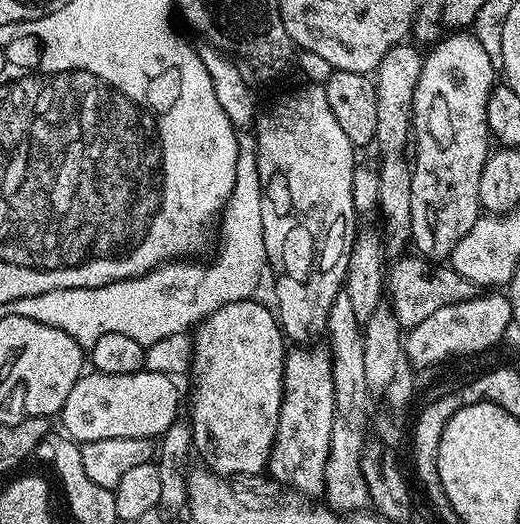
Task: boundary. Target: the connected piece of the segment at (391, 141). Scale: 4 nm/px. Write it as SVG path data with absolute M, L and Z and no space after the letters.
M402 43L389 52L379 63L379 67L375 70L375 80L377 82L377 98L379 99L378 126L376 127L376 139L374 141L375 149L381 152L381 165L378 164L377 170L380 175L379 179L379 199L378 212L381 213L383 219L382 249L385 253L386 260L394 261L406 252L406 245L412 240L411 223L411 177L412 168L407 157L404 157L403 151L411 141L412 134L412 115L413 100L415 99L415 87L419 83L419 75L421 74L421 62L423 60L422 50L417 50L416 44Z

